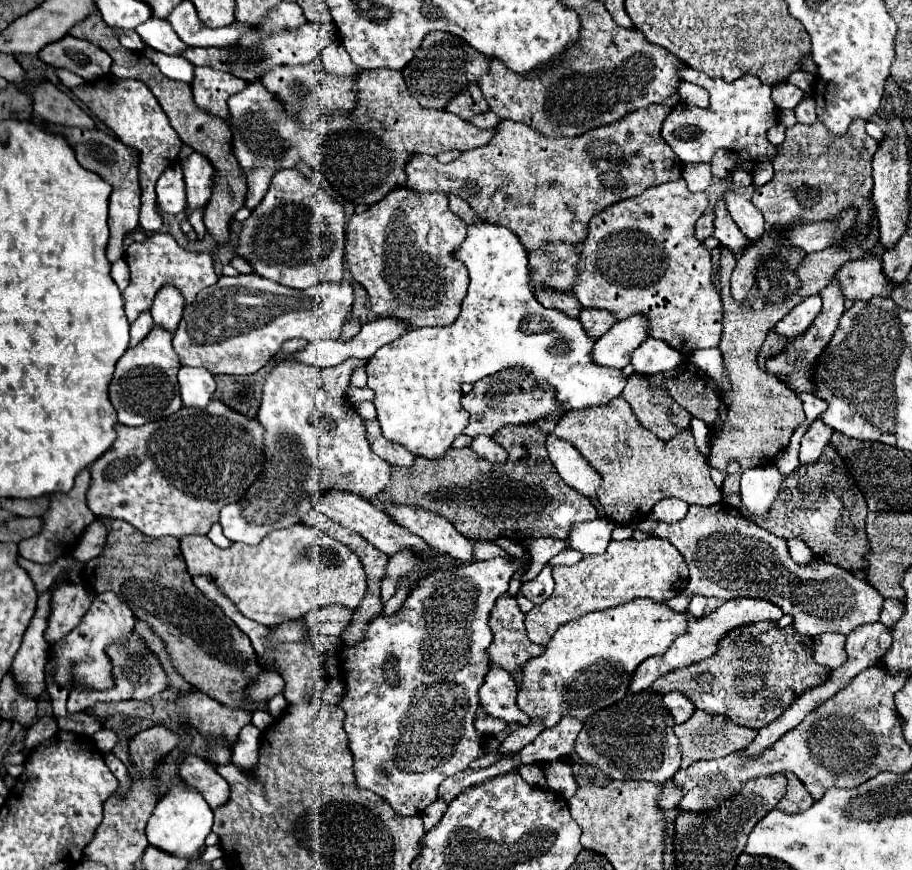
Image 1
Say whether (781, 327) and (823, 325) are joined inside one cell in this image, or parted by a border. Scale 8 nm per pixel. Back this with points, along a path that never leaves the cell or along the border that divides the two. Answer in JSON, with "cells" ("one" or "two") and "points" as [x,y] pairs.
{"cells":"two","points":[[787,341],[802,335],[802,332],[805,332],[810,327],[810,324],[813,324],[816,316],[820,314],[823,302],[819,295]]}

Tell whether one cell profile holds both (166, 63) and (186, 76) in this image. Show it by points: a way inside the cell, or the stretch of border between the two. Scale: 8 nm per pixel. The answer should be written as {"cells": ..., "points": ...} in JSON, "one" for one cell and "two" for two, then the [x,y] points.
{"cells":"one","points":[[176,71]]}

